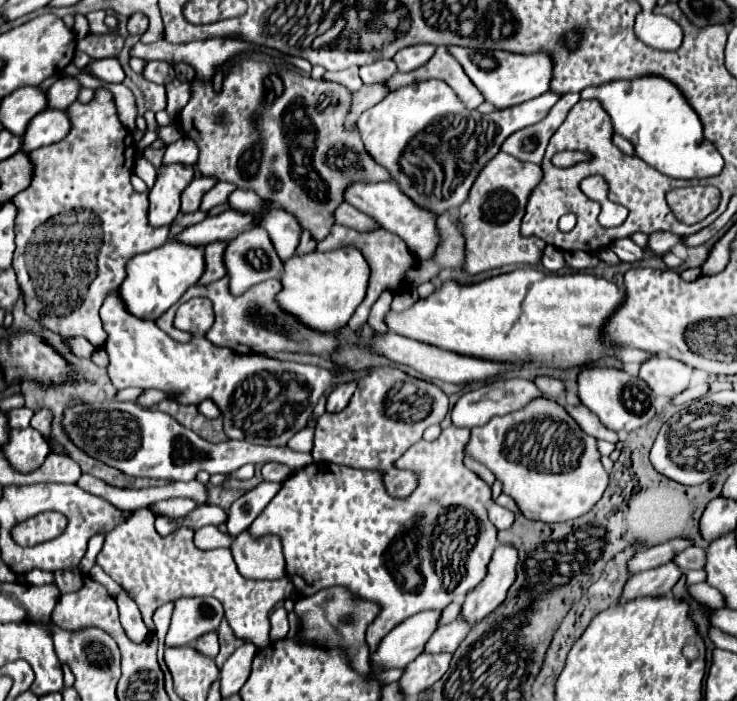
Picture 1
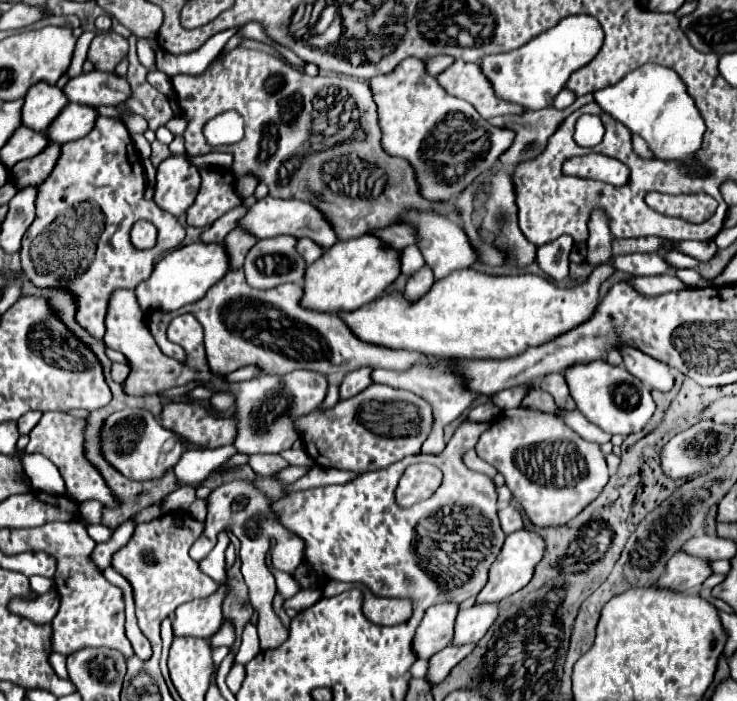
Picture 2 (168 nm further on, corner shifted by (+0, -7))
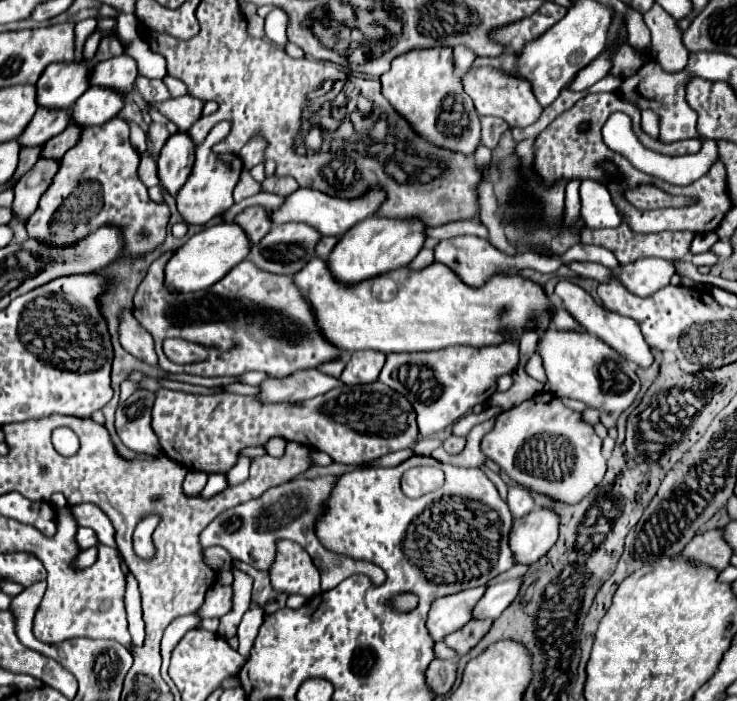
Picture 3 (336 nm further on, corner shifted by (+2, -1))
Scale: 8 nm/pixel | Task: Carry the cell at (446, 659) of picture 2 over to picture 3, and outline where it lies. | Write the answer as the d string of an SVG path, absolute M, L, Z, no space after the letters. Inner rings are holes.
M469 621L459 631L447 635L445 645L455 649L457 655L461 657L461 655L469 653L483 639L483 635L489 631L489 627L491 627L491 621Z

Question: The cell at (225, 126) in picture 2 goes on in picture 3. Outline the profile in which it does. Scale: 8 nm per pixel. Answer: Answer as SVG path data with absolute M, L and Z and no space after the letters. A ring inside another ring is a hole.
M221 121L211 129L211 133L208 133L203 145L197 147L197 159L195 159L195 165L193 165L193 171L191 171L187 185L175 197L177 209L183 217L183 221L189 225L203 225L209 219L219 217L223 211L227 211L233 205L233 189L235 189L239 175L243 171L243 163L239 161L237 155L217 155L211 151L211 145L225 139L230 129L231 123L228 121Z

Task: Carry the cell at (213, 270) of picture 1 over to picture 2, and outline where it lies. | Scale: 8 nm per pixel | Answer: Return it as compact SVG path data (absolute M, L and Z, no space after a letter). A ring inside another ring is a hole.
M235 227L225 237L223 243L225 243L225 249L227 249L229 259L231 259L231 269L237 269L245 261L245 255L247 255L249 247L253 247L253 243L257 243L257 237L249 235L243 227Z

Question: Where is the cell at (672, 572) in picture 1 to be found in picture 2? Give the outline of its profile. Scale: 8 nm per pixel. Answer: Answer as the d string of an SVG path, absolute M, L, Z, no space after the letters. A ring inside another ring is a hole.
M679 551L669 559L667 573L657 581L659 587L669 587L673 591L691 591L703 585L703 581L711 575L711 561L695 555L687 555Z

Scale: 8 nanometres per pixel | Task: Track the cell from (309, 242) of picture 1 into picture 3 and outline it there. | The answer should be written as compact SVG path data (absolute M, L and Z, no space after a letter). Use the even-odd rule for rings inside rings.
M299 187L297 191L293 191L291 195L285 197L281 207L271 211L271 221L275 225L279 225L279 223L305 223L323 235L341 237L357 221L371 217L375 213L375 209L379 209L379 201L383 201L381 189L371 189L371 193L367 193L367 197L361 197L359 201L339 201L337 197L327 197L325 193L321 193L317 189Z

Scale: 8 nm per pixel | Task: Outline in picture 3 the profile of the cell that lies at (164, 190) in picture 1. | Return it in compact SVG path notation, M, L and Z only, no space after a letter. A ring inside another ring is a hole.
M187 133L171 135L159 155L161 189L175 197L187 183L193 163L195 163L195 145L191 137L187 137Z

